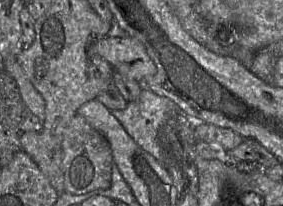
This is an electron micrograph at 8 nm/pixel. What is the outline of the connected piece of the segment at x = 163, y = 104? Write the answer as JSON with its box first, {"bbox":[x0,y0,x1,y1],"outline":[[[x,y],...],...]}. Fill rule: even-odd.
{"bbox":[111,87,182,166],"outline":[[[143,87],[137,100],[128,102],[123,110],[112,110],[111,113],[135,143],[164,166],[158,131],[170,118],[182,113],[178,106],[169,98]]]}

